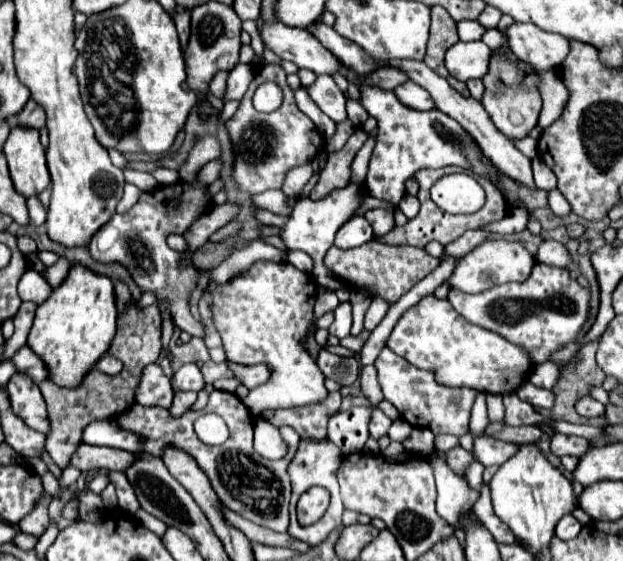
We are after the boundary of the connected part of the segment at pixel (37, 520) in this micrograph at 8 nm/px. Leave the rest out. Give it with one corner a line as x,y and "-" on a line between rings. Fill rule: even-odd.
43,495
43,499
37,503
37,507
19,523
19,529
23,533
41,537
45,533
45,529
49,527
49,517
47,517
47,505
51,503
51,497

